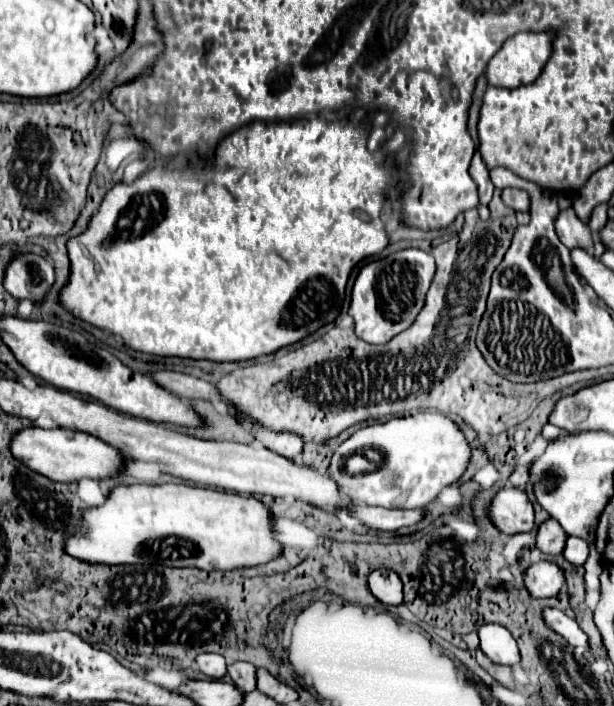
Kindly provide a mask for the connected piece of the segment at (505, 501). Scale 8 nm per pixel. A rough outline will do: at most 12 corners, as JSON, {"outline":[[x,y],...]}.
{"outline":[[504,486],[488,518],[502,534],[530,532],[532,502]]}

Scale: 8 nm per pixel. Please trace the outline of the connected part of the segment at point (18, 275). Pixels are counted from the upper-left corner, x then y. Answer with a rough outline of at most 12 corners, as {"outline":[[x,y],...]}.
{"outline":[[18,256],[4,288],[40,304],[54,284],[52,262]]}

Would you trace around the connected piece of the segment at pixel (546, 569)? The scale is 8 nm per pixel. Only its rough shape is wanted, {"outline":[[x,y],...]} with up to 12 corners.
{"outline":[[548,560],[522,574],[532,598],[552,598],[564,588],[564,572]]}

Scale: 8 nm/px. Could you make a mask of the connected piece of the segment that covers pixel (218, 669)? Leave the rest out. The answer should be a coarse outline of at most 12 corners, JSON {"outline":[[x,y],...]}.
{"outline":[[198,654],[198,670],[222,678],[226,662],[220,654]]}

